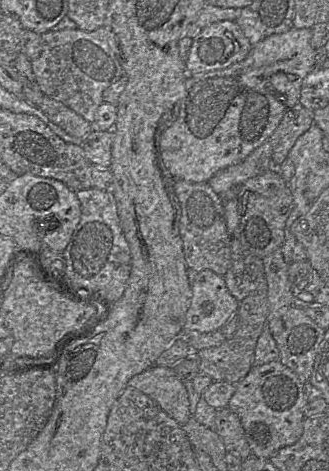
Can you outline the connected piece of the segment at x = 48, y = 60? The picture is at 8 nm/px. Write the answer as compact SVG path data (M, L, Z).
M101 26L97 30L88 32L79 28L49 30L41 35L42 51L40 56L32 60L32 70L44 95L59 101L93 123L98 107L103 103L103 91L124 76L124 70L110 48L106 29Z

